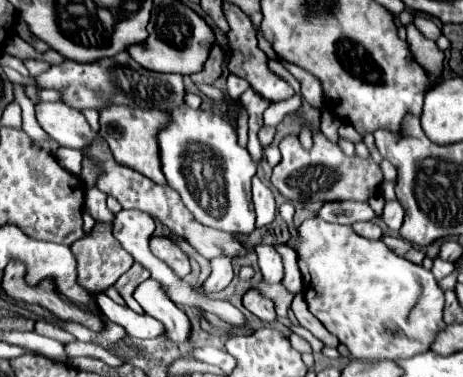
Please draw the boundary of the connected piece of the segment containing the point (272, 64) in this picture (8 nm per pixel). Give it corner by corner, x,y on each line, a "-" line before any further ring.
269,59
268,67
275,74
277,74
280,77
282,77
283,79
285,79
291,85
291,87
293,87
296,94
300,93
301,85
300,85
299,81
297,81
297,79
295,79
291,75
291,73
289,73
289,71
287,71
287,69
283,66
282,63
278,62
276,60

